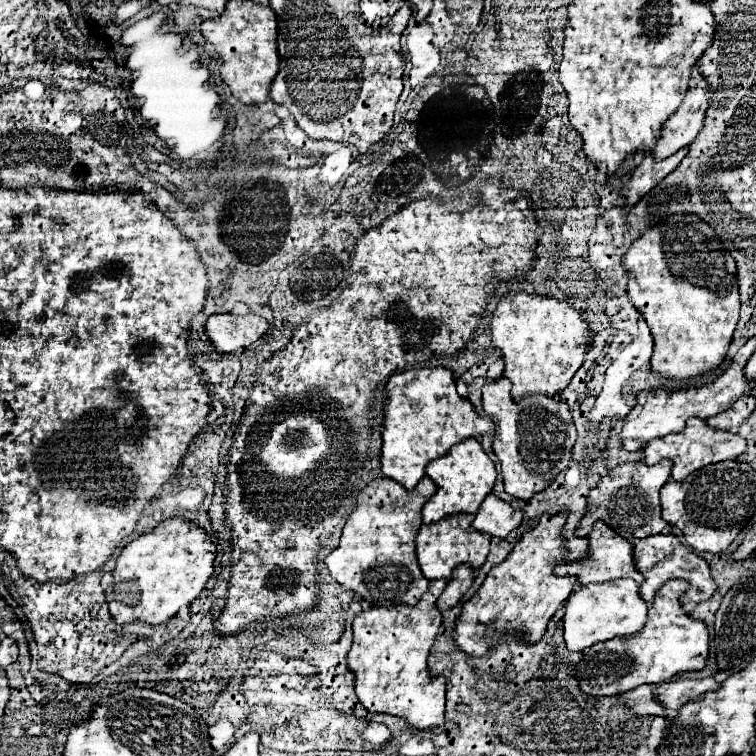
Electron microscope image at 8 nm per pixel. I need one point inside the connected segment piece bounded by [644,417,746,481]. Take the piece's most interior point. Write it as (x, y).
(698, 445)

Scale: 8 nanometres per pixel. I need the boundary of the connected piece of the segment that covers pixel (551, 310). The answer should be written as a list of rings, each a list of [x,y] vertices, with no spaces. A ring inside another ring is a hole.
[[[510,293],[492,319],[492,345],[500,349],[506,363],[504,377],[512,381],[512,399],[520,401],[526,393],[544,393],[554,397],[568,387],[578,371],[578,337],[590,337],[592,325],[584,321],[584,303],[566,303],[556,297]]]

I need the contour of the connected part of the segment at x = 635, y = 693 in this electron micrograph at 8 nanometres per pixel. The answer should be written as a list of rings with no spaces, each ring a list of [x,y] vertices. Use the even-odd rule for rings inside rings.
[[[640,685],[638,689],[632,689],[624,695],[620,695],[620,701],[628,705],[636,715],[664,715],[664,707],[656,701],[654,695],[656,685]]]

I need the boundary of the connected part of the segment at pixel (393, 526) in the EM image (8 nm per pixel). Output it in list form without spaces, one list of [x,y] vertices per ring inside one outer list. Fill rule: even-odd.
[[[382,477],[374,479],[360,495],[356,511],[348,517],[340,545],[326,557],[330,575],[344,587],[354,591],[372,607],[416,605],[428,589],[414,553],[414,539],[422,525],[422,507],[436,493],[430,477],[424,477],[416,489],[406,491],[400,483]]]

